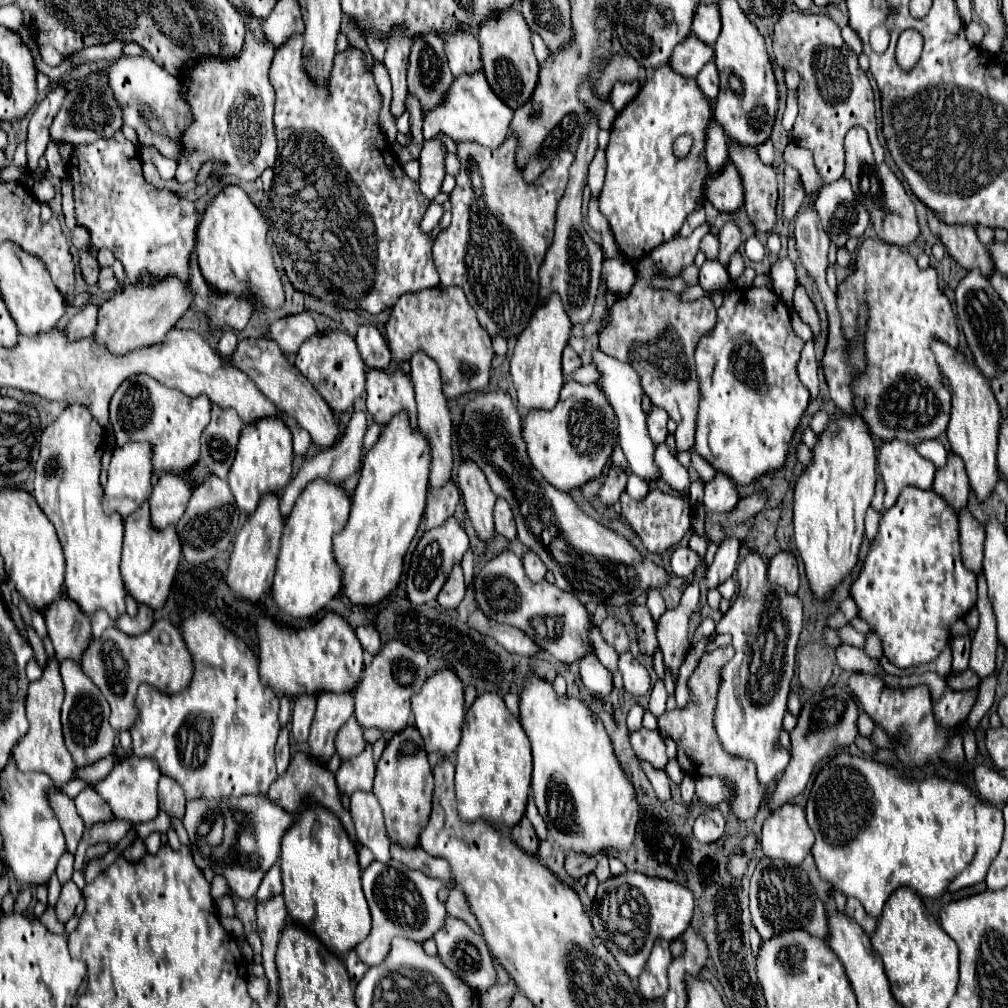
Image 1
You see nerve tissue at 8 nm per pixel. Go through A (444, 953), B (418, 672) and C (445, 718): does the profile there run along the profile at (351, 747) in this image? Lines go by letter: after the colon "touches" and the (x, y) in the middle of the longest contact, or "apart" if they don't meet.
A: apart
B: touches (357, 722)
C: apart

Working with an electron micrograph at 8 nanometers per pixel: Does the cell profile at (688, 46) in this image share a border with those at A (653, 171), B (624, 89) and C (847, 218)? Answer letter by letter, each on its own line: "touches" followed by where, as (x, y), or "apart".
A: touches (679, 73)
B: apart
C: apart

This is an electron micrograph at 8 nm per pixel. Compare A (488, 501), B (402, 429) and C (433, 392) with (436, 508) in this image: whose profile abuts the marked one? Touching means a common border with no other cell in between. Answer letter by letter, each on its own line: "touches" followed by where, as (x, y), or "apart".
A: touches (458, 490)
B: touches (426, 504)
C: touches (443, 485)

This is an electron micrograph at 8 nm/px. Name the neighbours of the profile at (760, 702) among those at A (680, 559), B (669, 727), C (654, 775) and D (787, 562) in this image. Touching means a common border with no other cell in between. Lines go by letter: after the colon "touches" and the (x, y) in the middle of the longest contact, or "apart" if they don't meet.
A: apart
B: touches (715, 729)
C: apart
D: touches (774, 584)

